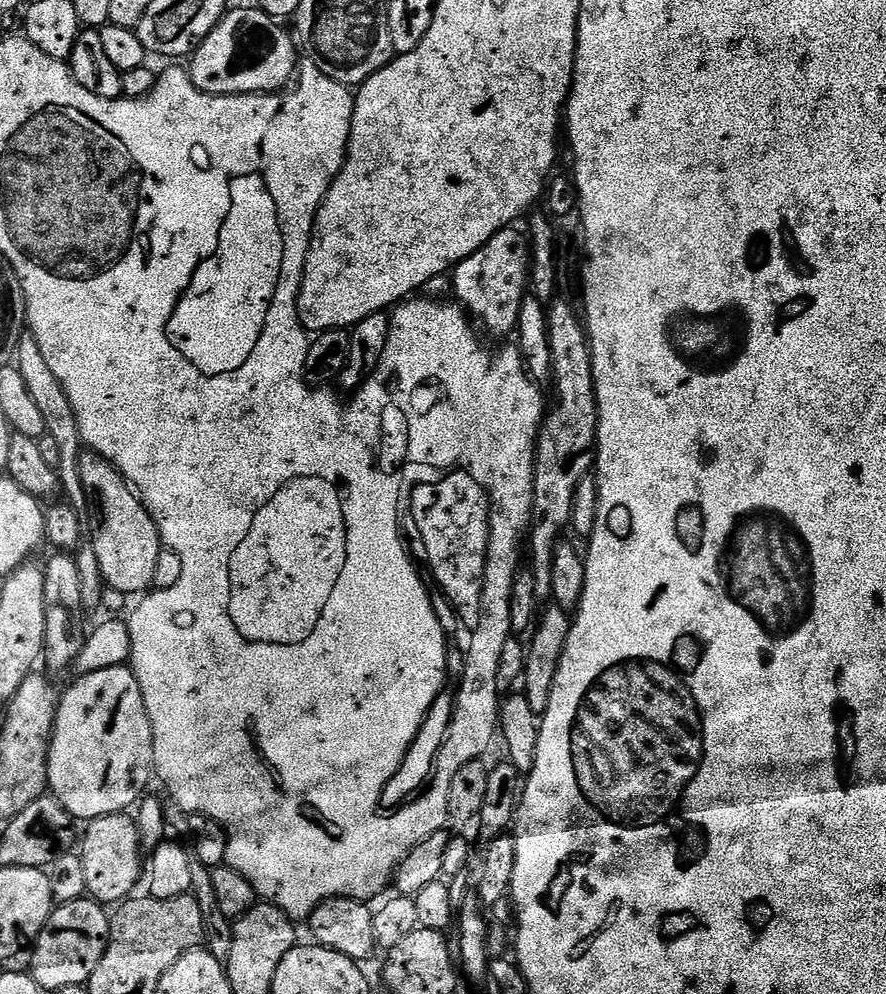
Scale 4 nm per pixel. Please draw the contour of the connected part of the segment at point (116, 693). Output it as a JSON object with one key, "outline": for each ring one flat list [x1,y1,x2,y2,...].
{"outline":[[125,666,111,668,110,670,98,670,97,672,85,672,75,678,77,680,68,689,63,689,60,705,56,708,56,725,52,728,52,742,48,746,48,788,51,795,55,796,58,802,62,802,64,809,77,821,91,822,103,816,127,813,149,791,148,783,153,783,154,780,152,766,154,762,154,734,150,726,146,702,142,698,142,690,138,686,136,675,132,673,131,667]]}

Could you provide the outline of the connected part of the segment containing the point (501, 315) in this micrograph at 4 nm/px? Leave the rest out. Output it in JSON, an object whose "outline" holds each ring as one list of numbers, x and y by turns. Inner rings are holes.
{"outline":[[516,226,503,228,490,238,490,242,454,268,456,277,452,284,456,287,455,299,475,317,478,324,480,319,479,327,484,327,492,336,511,337,517,331,520,307,530,292,530,265,533,263,530,240,518,229]]}

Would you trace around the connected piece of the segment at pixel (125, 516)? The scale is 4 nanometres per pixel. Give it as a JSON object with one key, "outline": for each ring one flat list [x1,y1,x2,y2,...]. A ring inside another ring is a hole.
{"outline":[[81,451,80,472,91,511,96,511,93,544,103,583,124,596,132,596,135,592,147,593,152,588,154,570,158,567,158,558,162,551,156,519,128,479,97,452]]}

